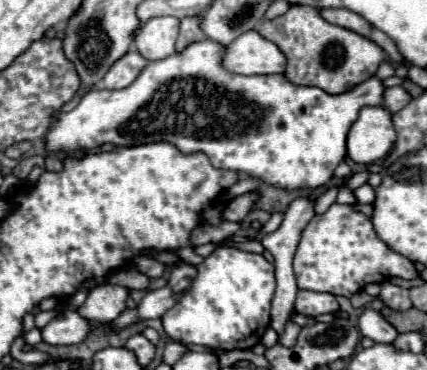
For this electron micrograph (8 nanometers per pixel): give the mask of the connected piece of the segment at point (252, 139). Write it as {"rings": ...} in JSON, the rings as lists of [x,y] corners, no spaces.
{"rings":[[[215,41],[191,43],[183,53],[175,53],[161,61],[151,61],[141,71],[141,75],[125,89],[119,91],[87,91],[73,111],[59,111],[47,133],[45,149],[49,153],[75,153],[81,149],[97,149],[103,145],[113,147],[133,147],[141,143],[173,143],[181,153],[205,153],[213,167],[245,173],[259,177],[279,189],[319,189],[327,185],[333,177],[333,169],[347,155],[347,133],[357,121],[361,107],[381,105],[385,85],[381,79],[371,77],[357,85],[353,91],[341,95],[329,95],[319,87],[297,87],[289,83],[283,75],[261,75],[247,77],[229,73],[221,65],[225,47]]]}

